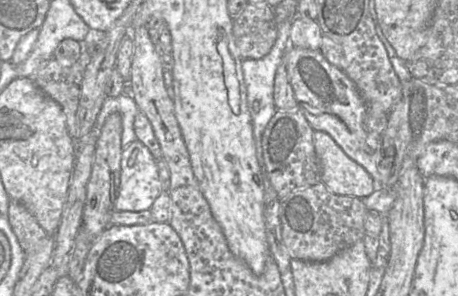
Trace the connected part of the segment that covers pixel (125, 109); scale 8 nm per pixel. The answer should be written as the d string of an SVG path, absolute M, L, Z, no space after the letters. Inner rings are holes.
M129 88L118 97L106 97L97 115L95 131L100 132L107 117L112 113L119 113L122 120L121 144L123 149L137 140L133 123L139 108L130 94Z

